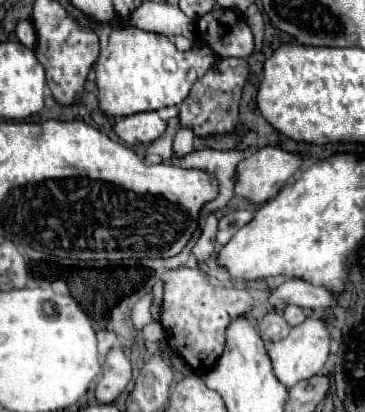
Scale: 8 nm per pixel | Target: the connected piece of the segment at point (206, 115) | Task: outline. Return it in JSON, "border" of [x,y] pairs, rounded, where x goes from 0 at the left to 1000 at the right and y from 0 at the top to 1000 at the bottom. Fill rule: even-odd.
{"border":[[[597,141],[597,150],[526,209],[521,233],[493,252],[493,311],[526,311],[548,335],[636,325],[652,301],[652,257],[679,180],[685,155],[674,141]]]}

